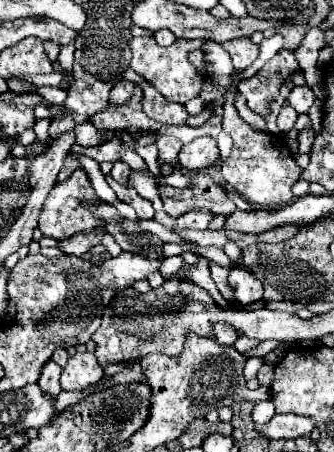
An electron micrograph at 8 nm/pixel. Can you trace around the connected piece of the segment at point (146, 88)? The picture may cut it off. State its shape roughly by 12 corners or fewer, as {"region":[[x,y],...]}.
{"region":[[132,68],[124,79],[142,88],[148,118],[182,126],[188,118],[184,104],[168,102]]}

